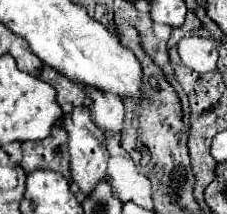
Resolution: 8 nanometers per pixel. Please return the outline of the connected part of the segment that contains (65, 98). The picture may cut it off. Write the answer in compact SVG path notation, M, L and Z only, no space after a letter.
M44 66L40 78L56 88L56 92L58 92L56 100L64 114L70 114L74 108L86 104L86 96L80 90L80 86L68 78L64 78L64 74L60 74L58 70L52 70L52 66Z

